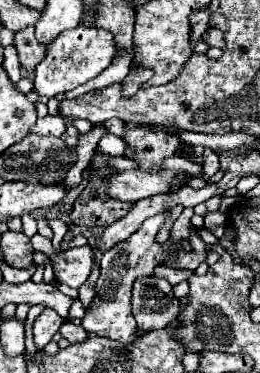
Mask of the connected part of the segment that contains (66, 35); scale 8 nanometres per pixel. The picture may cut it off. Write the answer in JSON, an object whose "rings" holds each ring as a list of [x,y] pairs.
{"rings":[[[74,28],[68,32],[62,32],[46,52],[46,58],[36,66],[36,78],[34,78],[34,90],[38,96],[58,96],[64,94],[86,80],[98,76],[104,68],[110,66],[112,62],[112,36],[108,32],[96,32],[96,28]]]}

